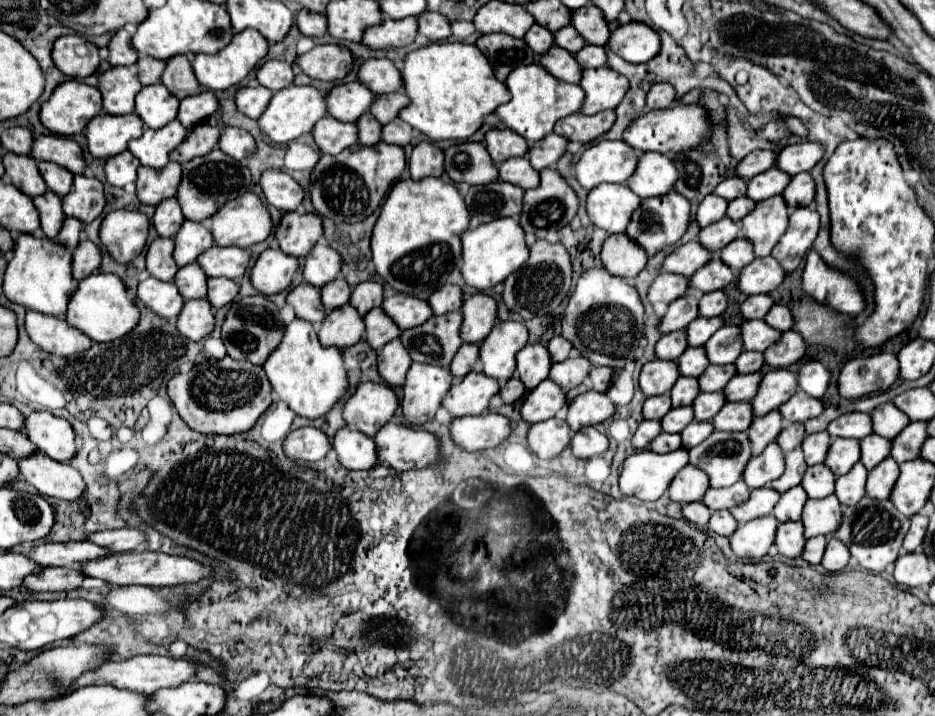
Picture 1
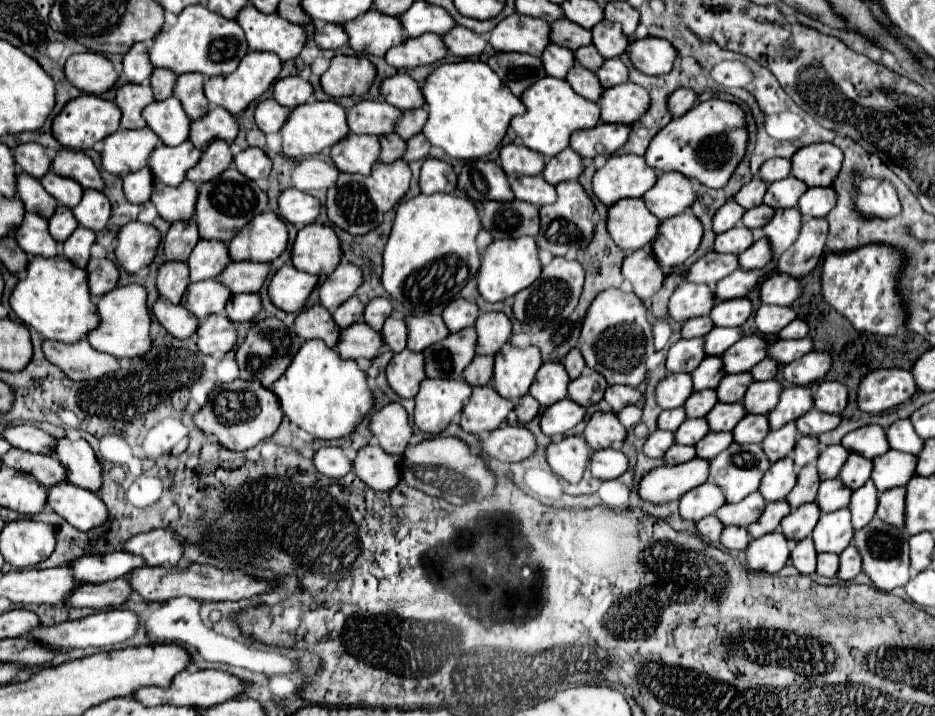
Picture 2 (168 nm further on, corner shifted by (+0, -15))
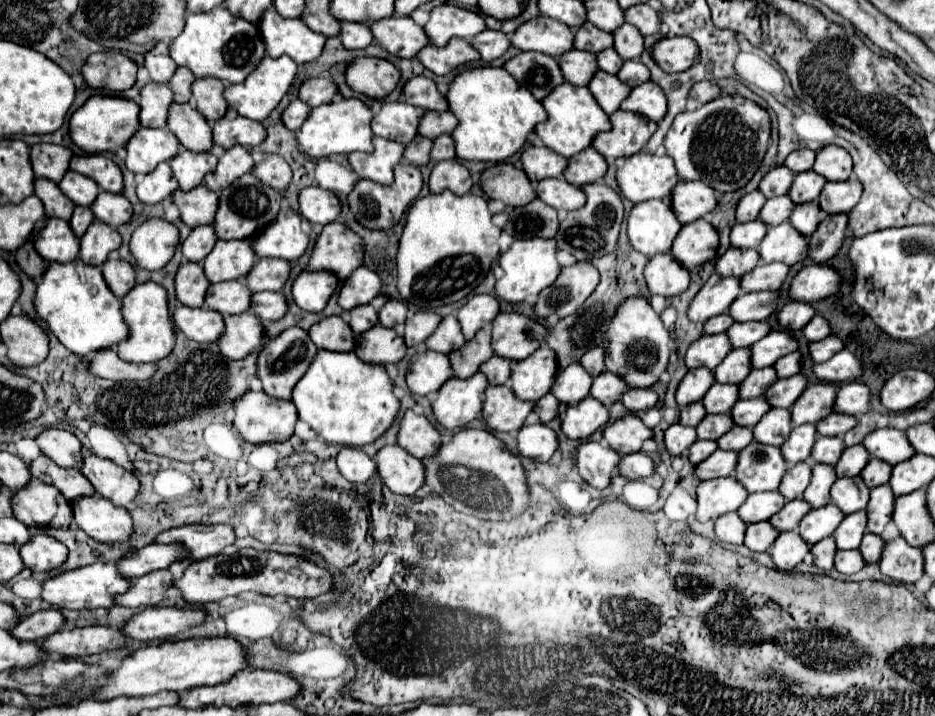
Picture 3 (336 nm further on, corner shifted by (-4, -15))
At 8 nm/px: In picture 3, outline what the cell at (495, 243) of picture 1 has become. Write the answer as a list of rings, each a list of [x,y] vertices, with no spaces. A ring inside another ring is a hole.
[[[545,238],[515,240],[513,246],[505,254],[501,254],[501,258],[499,258],[499,264],[505,270],[505,276],[501,280],[497,280],[495,294],[511,304],[539,296],[539,292],[543,288],[551,286],[561,272],[561,266],[559,266],[555,254],[557,254],[557,244],[553,238],[551,240],[545,240]]]

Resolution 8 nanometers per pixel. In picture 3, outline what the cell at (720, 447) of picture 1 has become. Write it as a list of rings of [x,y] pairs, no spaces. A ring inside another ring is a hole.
[[[751,442],[739,452],[733,476],[747,488],[747,492],[763,492],[777,490],[789,468],[791,466],[783,460],[779,448]]]

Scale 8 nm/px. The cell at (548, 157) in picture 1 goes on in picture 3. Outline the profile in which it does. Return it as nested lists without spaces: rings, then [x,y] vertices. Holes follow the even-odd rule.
[[[589,146],[583,152],[569,158],[569,166],[563,176],[567,182],[571,182],[575,186],[583,186],[583,184],[599,182],[605,174],[607,174],[605,156]]]

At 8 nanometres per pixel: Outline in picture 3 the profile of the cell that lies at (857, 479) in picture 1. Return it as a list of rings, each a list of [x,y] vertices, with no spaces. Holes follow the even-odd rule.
[[[887,484],[871,490],[871,500],[867,504],[867,516],[869,516],[867,532],[883,534],[883,528],[891,522],[893,504],[895,504],[895,496]]]

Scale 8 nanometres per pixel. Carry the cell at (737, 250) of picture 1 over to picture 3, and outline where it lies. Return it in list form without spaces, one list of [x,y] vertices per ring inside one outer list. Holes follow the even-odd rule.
[[[783,222],[767,230],[767,236],[759,246],[759,254],[763,262],[783,262],[793,266],[807,260],[807,248],[809,238],[795,230],[791,222]]]

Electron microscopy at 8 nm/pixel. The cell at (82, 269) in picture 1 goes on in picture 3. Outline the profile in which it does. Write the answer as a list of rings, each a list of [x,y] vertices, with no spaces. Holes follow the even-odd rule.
[[[107,260],[103,264],[103,276],[115,296],[123,298],[135,286],[135,270],[125,260]]]

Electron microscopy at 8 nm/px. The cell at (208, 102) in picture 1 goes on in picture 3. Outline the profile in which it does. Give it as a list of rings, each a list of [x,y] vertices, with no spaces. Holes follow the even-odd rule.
[[[229,108],[227,114],[213,124],[213,140],[225,150],[235,144],[253,148],[261,144],[265,138],[267,138],[267,130],[263,128],[261,122],[247,120],[239,116],[239,112],[235,112],[233,108]]]

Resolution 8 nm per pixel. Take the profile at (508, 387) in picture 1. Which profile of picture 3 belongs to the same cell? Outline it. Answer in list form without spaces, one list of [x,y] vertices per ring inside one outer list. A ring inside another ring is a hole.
[[[553,394],[543,396],[543,398],[537,402],[537,406],[535,406],[535,412],[539,414],[539,418],[541,418],[543,424],[551,422],[551,420],[557,416],[557,410],[559,410],[559,402],[555,402],[555,396],[553,396]]]

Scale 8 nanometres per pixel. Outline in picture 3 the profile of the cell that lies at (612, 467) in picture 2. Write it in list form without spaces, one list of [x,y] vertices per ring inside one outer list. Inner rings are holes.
[[[643,452],[627,454],[619,462],[619,474],[625,476],[627,480],[647,478],[647,476],[653,474],[653,470],[655,470],[655,462],[647,454],[643,454]]]

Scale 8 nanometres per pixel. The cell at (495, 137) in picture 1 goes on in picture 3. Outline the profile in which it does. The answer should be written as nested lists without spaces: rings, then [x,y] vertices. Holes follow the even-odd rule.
[[[529,146],[523,154],[521,154],[521,162],[523,162],[523,170],[527,172],[531,182],[539,182],[543,178],[559,178],[563,176],[569,160],[565,156],[559,156],[557,152],[553,152],[551,148],[535,148]]]

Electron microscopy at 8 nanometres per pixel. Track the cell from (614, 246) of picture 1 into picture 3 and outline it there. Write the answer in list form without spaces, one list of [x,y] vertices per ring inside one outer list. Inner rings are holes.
[[[657,254],[645,268],[645,280],[651,294],[671,298],[687,290],[689,270],[683,268],[671,254]]]

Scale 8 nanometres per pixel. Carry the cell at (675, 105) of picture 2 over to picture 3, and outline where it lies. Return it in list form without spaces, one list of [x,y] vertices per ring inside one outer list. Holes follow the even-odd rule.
[[[713,80],[697,82],[697,84],[691,88],[691,92],[689,92],[689,96],[691,96],[691,98],[697,98],[701,104],[711,102],[711,100],[717,98],[719,94],[721,94],[721,88],[719,88]]]

